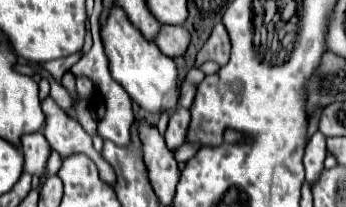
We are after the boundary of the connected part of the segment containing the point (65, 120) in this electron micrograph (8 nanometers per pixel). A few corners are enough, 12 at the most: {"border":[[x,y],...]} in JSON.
{"border":[[53,98],[41,102],[45,138],[63,158],[89,156],[105,182],[113,168],[95,152],[91,136]]}

